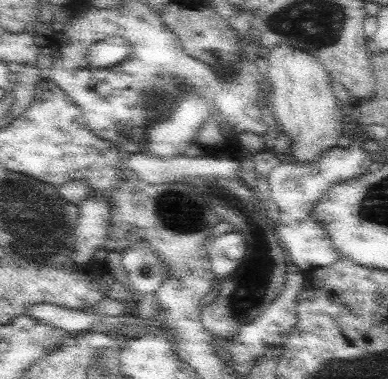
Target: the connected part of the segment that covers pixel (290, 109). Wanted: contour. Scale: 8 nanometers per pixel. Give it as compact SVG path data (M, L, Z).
M275 45L270 49L267 77L272 86L269 106L277 123L291 138L289 158L299 162L313 162L325 151L338 145L341 135L339 99L331 86L332 75L323 67L319 57L291 45Z

